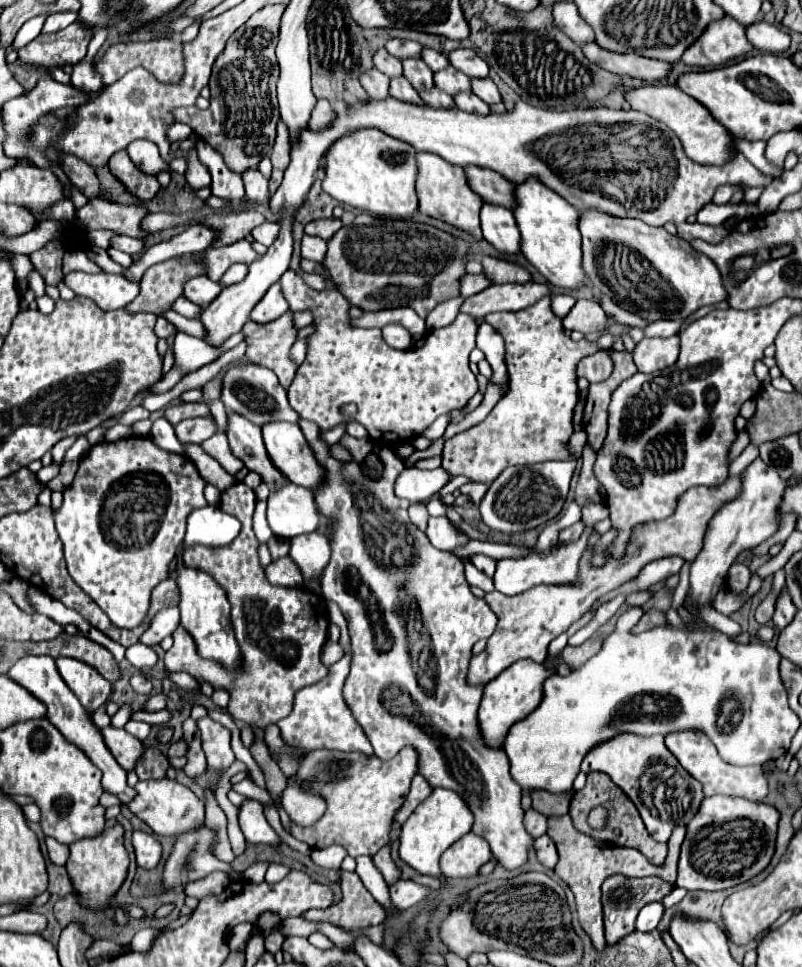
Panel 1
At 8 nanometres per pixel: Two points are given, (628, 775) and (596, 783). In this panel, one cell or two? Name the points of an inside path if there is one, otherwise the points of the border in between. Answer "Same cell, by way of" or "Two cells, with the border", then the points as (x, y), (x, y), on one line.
Two cells, with the border (587, 775), (594, 771), (608, 774), (610, 779), (629, 796), (633, 804), (638, 808), (649, 834), (660, 843), (667, 843)

